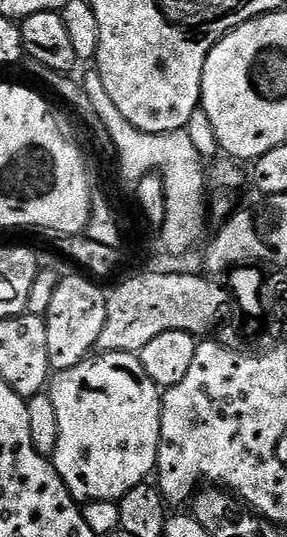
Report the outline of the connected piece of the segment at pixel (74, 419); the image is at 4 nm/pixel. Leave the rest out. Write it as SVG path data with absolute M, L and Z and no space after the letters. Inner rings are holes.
M107 352L96 358L52 377L48 393L59 417L59 446L51 463L74 500L119 502L127 490L135 490L154 475L163 392L147 378L140 355Z

